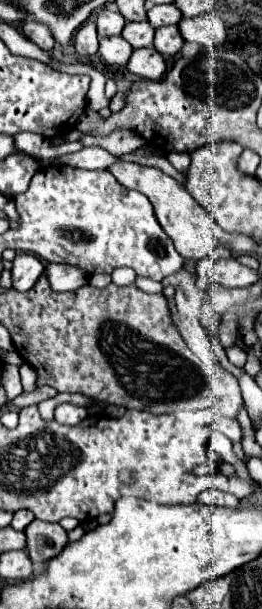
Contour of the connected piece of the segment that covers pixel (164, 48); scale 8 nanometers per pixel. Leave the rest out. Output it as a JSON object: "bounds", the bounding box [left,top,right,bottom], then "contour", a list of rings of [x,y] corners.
{"bounds":[154,26,184,56],"contour":[[[162,26],[156,30],[156,38],[154,38],[154,48],[162,54],[162,56],[174,56],[180,52],[180,48],[184,46],[182,34],[178,34],[178,26]]]}

